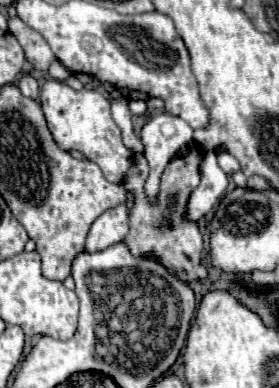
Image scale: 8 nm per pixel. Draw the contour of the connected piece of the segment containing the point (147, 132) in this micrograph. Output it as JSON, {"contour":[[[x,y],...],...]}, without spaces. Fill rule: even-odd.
{"contour":[[[158,114],[150,116],[140,130],[144,142],[144,156],[150,164],[150,174],[144,184],[148,200],[154,204],[160,192],[160,176],[172,156],[192,142],[192,128],[178,116]]]}

